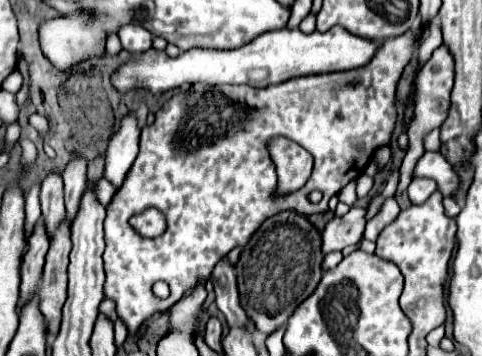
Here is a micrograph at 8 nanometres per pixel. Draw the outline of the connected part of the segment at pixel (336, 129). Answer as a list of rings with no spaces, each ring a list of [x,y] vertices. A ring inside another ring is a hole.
[[[419,26],[397,40],[385,40],[369,64],[353,70],[301,76],[261,90],[249,86],[197,86],[189,88],[187,92],[177,92],[169,102],[163,104],[163,108],[155,114],[155,122],[143,128],[139,156],[131,166],[125,184],[109,202],[105,218],[105,298],[113,298],[117,302],[117,314],[127,322],[129,334],[135,334],[153,312],[163,312],[175,304],[187,290],[193,288],[197,280],[209,278],[213,264],[217,264],[217,260],[235,246],[245,246],[249,236],[257,230],[257,226],[261,226],[261,220],[289,208],[305,212],[307,216],[325,212],[329,198],[351,180],[361,176],[373,152],[381,146],[389,146],[391,142],[391,132],[397,124],[397,80],[407,62],[413,58],[421,38],[423,28]],[[275,134],[295,140],[299,146],[311,152],[315,160],[313,174],[307,184],[279,198],[275,196],[277,172],[265,148],[265,142]],[[315,190],[323,192],[323,198],[321,202],[311,204],[309,194]],[[147,208],[159,208],[167,218],[167,228],[157,238],[143,238],[129,224],[131,216],[141,214]],[[157,280],[169,284],[169,298],[157,298],[153,294],[151,286]]]

